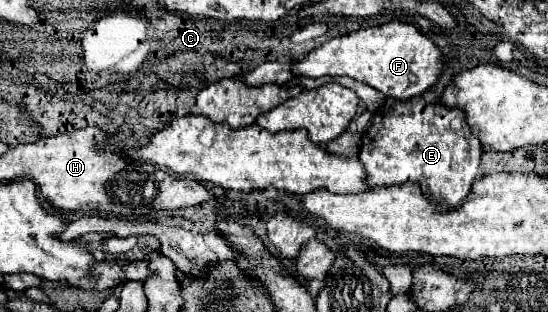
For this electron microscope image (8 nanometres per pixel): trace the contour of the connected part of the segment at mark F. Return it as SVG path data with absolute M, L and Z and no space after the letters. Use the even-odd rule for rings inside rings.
M389 21L385 25L367 27L349 35L333 37L321 47L309 51L303 61L293 63L291 73L295 77L323 77L323 75L347 75L355 81L363 81L369 87L381 91L385 97L409 99L425 93L441 73L441 51L431 39L419 33L413 25L403 21Z

